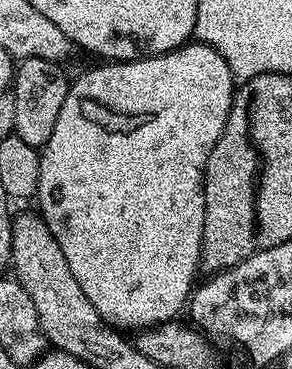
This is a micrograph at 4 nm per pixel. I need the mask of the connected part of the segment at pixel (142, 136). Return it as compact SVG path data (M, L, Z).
M186 43L180 49L172 49L170 53L146 55L135 61L101 63L98 69L87 70L78 81L76 78L69 86L67 99L63 99L59 119L55 122L55 131L51 131L51 139L47 139L44 149L40 150L41 170L35 204L38 205L36 208L47 223L51 235L55 235L55 243L59 243L63 250L67 264L71 267L71 275L75 275L79 287L83 287L83 295L91 299L101 318L118 330L151 329L164 321L174 320L180 314L177 312L186 308L198 280L197 273L201 269L205 164L215 143L219 143L219 135L223 135L223 127L227 123L229 112L233 110L234 92L235 78L231 67L227 67L227 59L223 59L223 55L215 51L215 47L204 43Z

